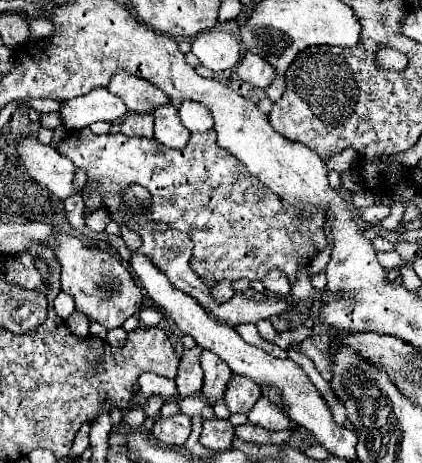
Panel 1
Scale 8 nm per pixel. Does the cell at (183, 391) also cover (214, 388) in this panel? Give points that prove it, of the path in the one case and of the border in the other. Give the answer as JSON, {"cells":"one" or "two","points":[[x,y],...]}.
{"cells":"two","points":[[201,394],[201,390],[203,387],[203,369],[201,366],[200,357],[203,349]]}

